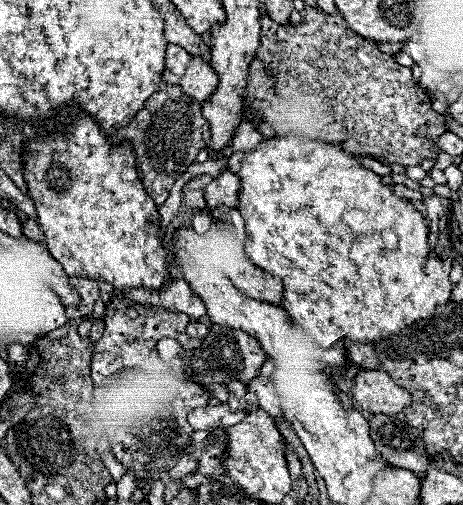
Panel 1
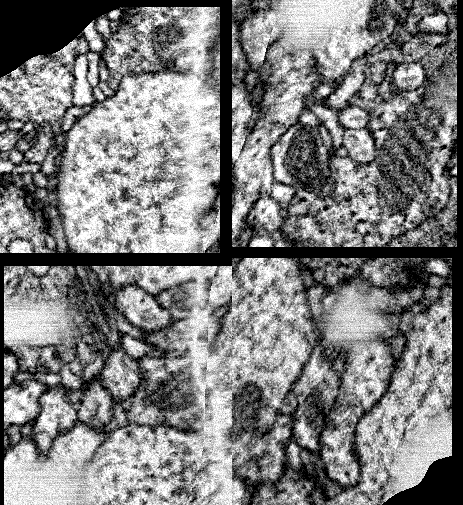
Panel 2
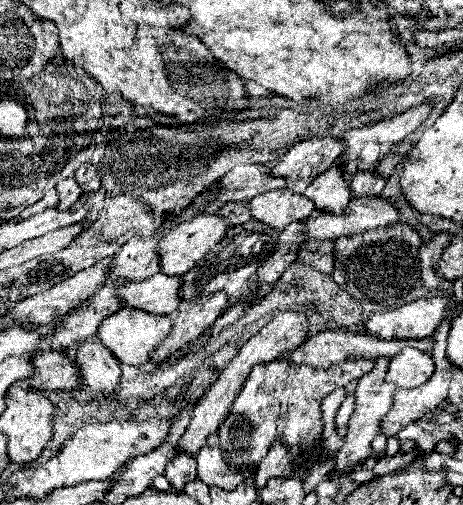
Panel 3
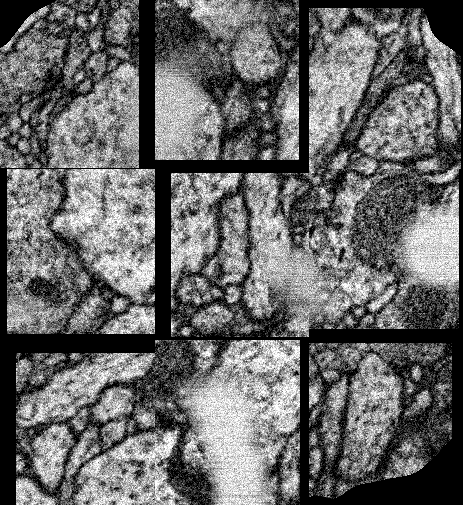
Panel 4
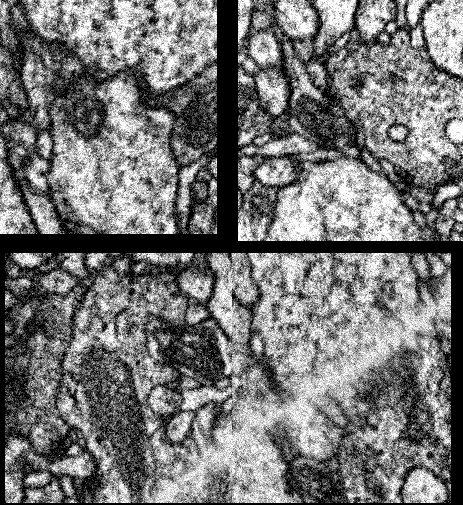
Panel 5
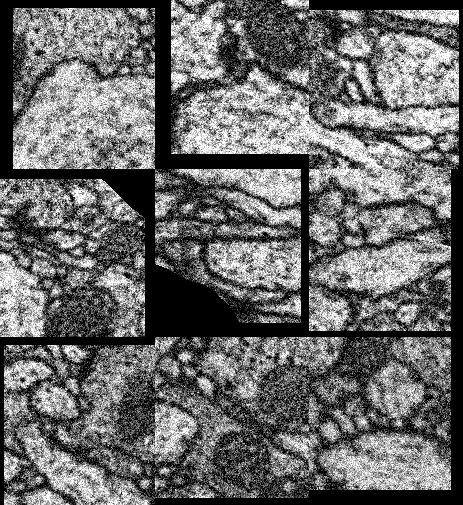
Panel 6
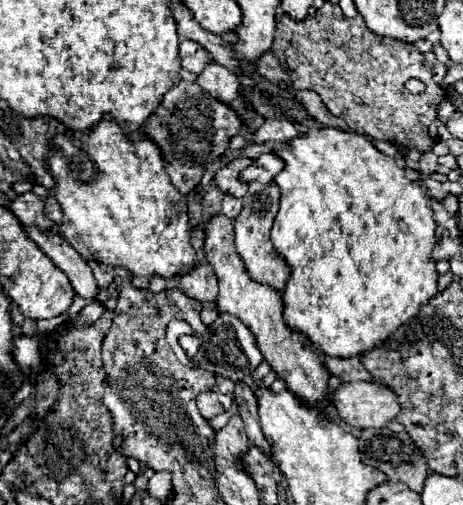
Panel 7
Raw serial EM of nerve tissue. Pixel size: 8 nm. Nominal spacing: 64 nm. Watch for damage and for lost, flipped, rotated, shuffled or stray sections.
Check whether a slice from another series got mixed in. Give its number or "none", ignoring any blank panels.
3

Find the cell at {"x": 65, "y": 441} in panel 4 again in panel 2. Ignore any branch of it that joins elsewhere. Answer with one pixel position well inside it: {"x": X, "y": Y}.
{"x": 57, "y": 412}

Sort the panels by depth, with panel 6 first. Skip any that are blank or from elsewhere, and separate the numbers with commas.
6, 4, 1, 7, 5, 2

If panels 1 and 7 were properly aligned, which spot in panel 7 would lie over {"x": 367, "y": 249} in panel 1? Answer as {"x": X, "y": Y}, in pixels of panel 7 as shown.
{"x": 381, "y": 228}

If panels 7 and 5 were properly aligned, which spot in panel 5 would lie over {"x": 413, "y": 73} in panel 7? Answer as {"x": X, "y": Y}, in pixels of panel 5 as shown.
{"x": 458, "y": 112}

